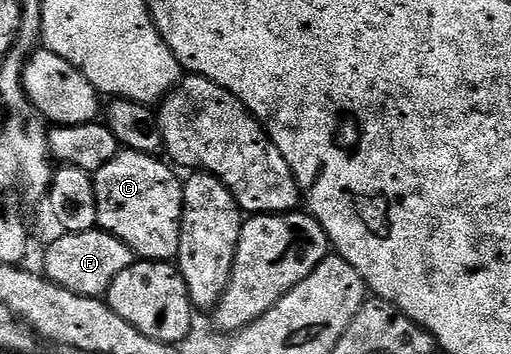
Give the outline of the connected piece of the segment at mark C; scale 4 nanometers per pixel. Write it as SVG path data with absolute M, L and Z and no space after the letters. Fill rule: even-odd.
M122 150L112 162L93 173L97 227L123 240L135 257L170 262L177 257L180 244L183 181L180 176L178 180L179 173L165 159L158 159L162 158Z

